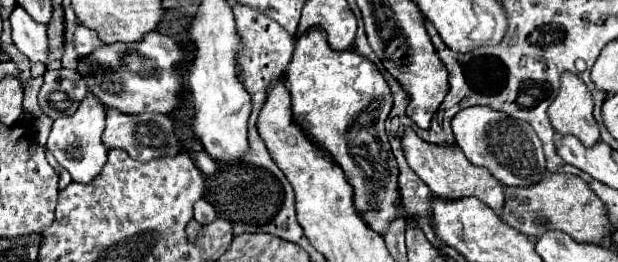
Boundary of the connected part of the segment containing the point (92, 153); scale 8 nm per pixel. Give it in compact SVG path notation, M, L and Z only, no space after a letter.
M89 92L81 100L73 116L59 118L53 122L53 128L47 140L47 150L53 152L57 162L71 174L73 182L91 182L105 164L107 148L101 140L101 134L105 130L105 116L107 116L107 108L103 106L103 102L99 102L99 98Z

